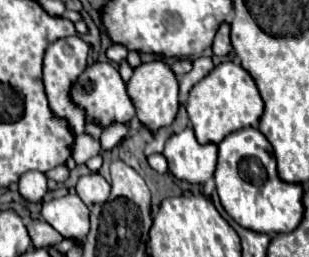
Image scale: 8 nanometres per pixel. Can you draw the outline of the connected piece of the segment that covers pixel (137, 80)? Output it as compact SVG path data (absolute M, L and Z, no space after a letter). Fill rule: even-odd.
M155 60L155 62L149 62L149 64L141 64L139 68L135 68L131 80L127 82L127 94L129 94L129 98L131 98L133 106L135 106L139 122L145 128L149 128L151 132L169 126L177 116L177 108L179 108L177 78L171 72L171 68L161 60Z

